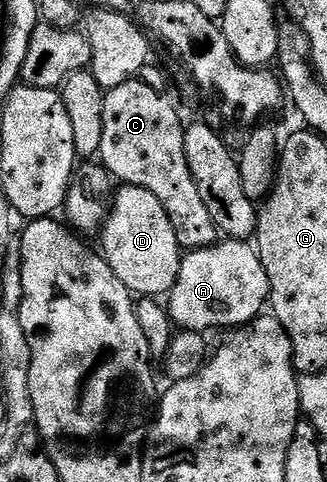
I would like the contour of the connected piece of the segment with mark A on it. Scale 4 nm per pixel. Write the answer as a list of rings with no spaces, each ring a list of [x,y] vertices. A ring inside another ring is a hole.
[[[225,239],[211,247],[190,250],[182,258],[179,277],[167,296],[167,310],[172,322],[181,331],[198,333],[217,331],[220,327],[243,327],[258,318],[268,303],[269,285],[264,265],[256,246],[243,239]]]

